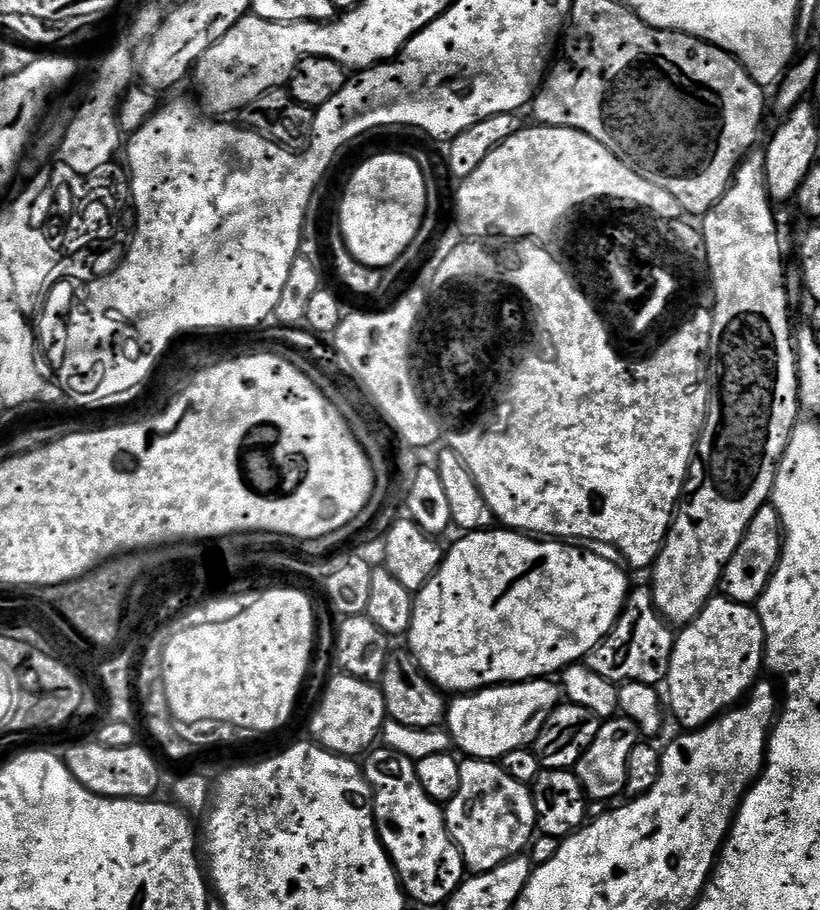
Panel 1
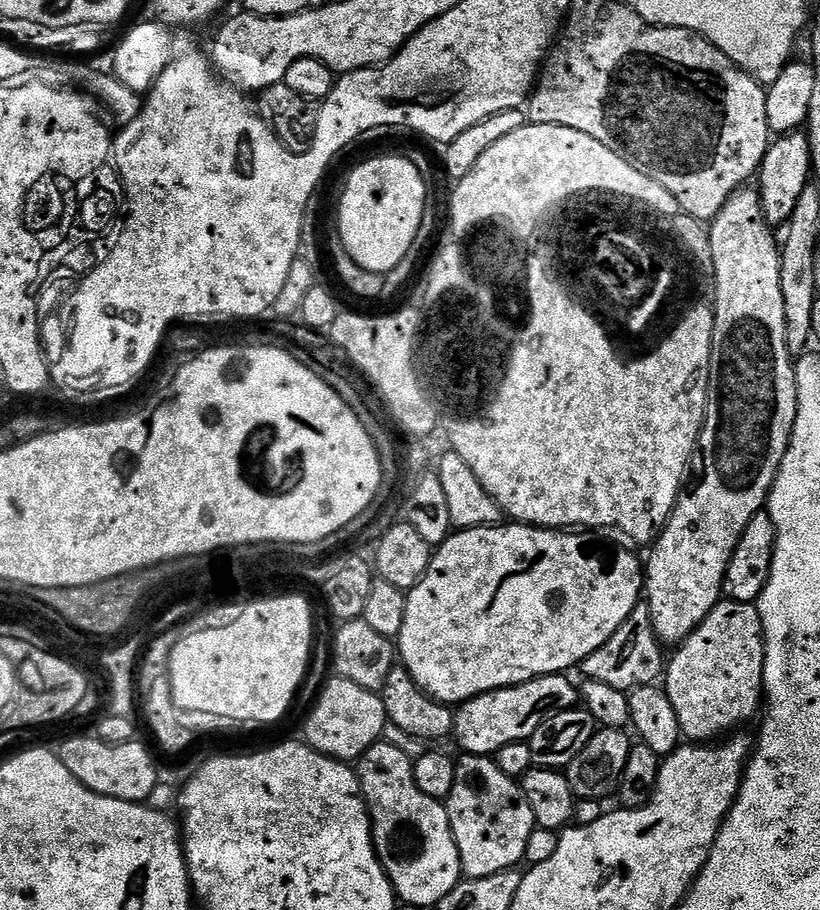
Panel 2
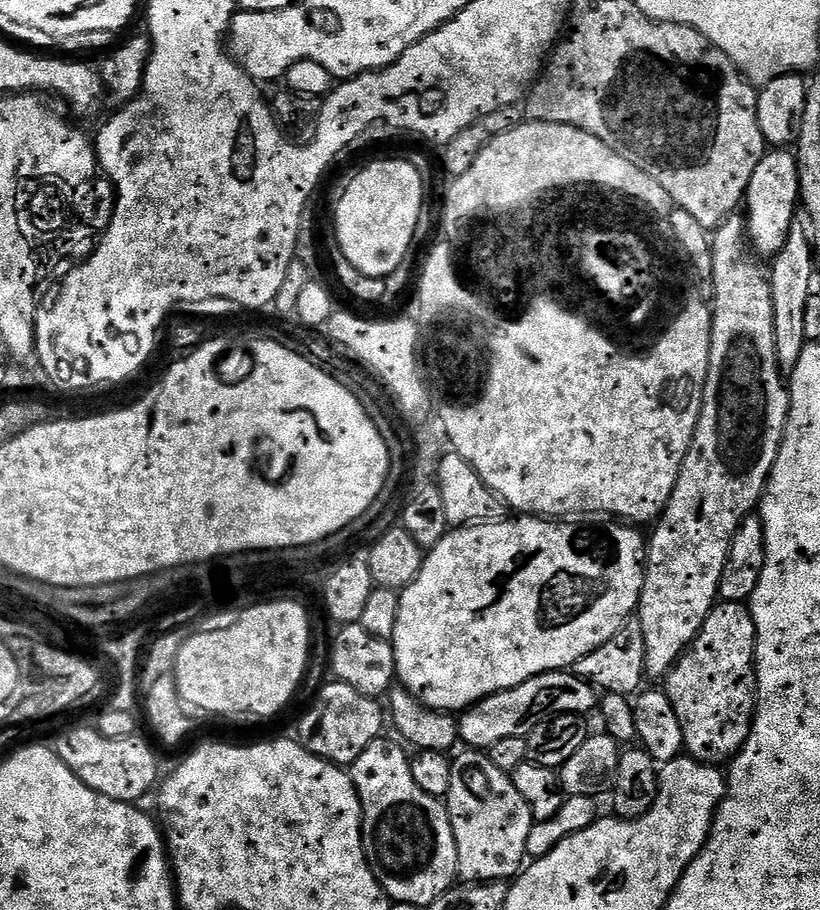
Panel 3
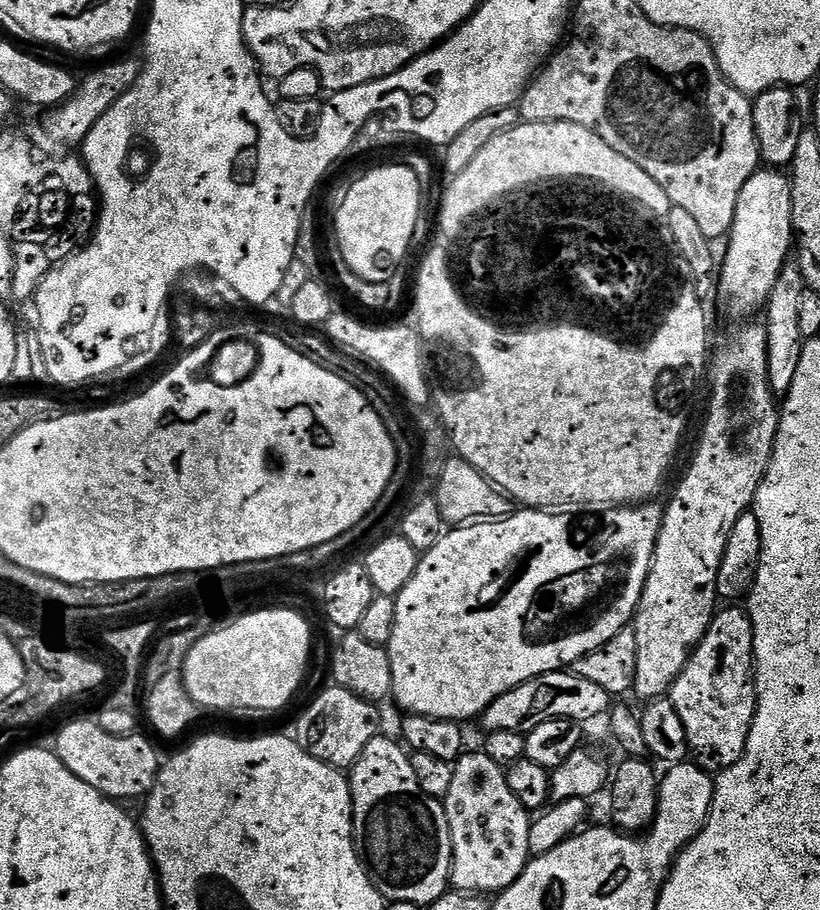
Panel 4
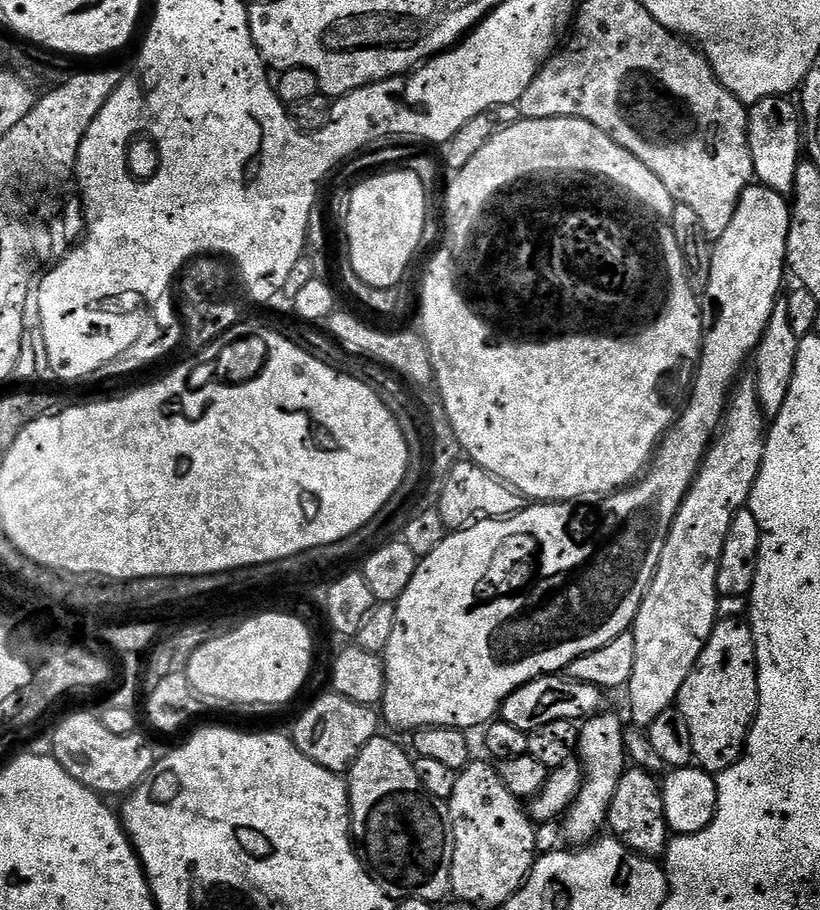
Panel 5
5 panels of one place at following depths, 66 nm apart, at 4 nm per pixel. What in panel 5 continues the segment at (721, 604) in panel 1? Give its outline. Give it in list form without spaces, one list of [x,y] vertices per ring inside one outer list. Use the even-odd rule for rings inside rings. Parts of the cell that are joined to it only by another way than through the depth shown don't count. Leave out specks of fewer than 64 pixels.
[[[717,619],[716,625],[712,627],[712,637],[706,642],[694,670],[690,670],[690,678],[682,682],[682,690],[675,702],[675,707],[680,709],[682,718],[686,718],[690,730],[690,742],[694,745],[692,758],[695,767],[713,774],[730,770],[734,762],[738,762],[743,756],[744,745],[748,742],[748,731],[752,729],[760,705],[756,673],[756,643],[752,625],[743,619],[740,620]]]

